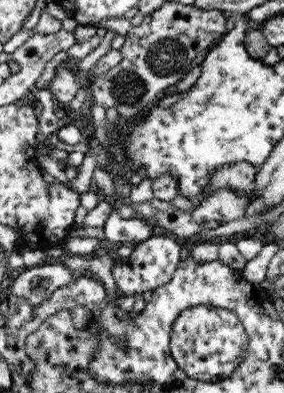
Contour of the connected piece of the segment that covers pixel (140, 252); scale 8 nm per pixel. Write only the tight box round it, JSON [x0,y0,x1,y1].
[113,234,183,296]

